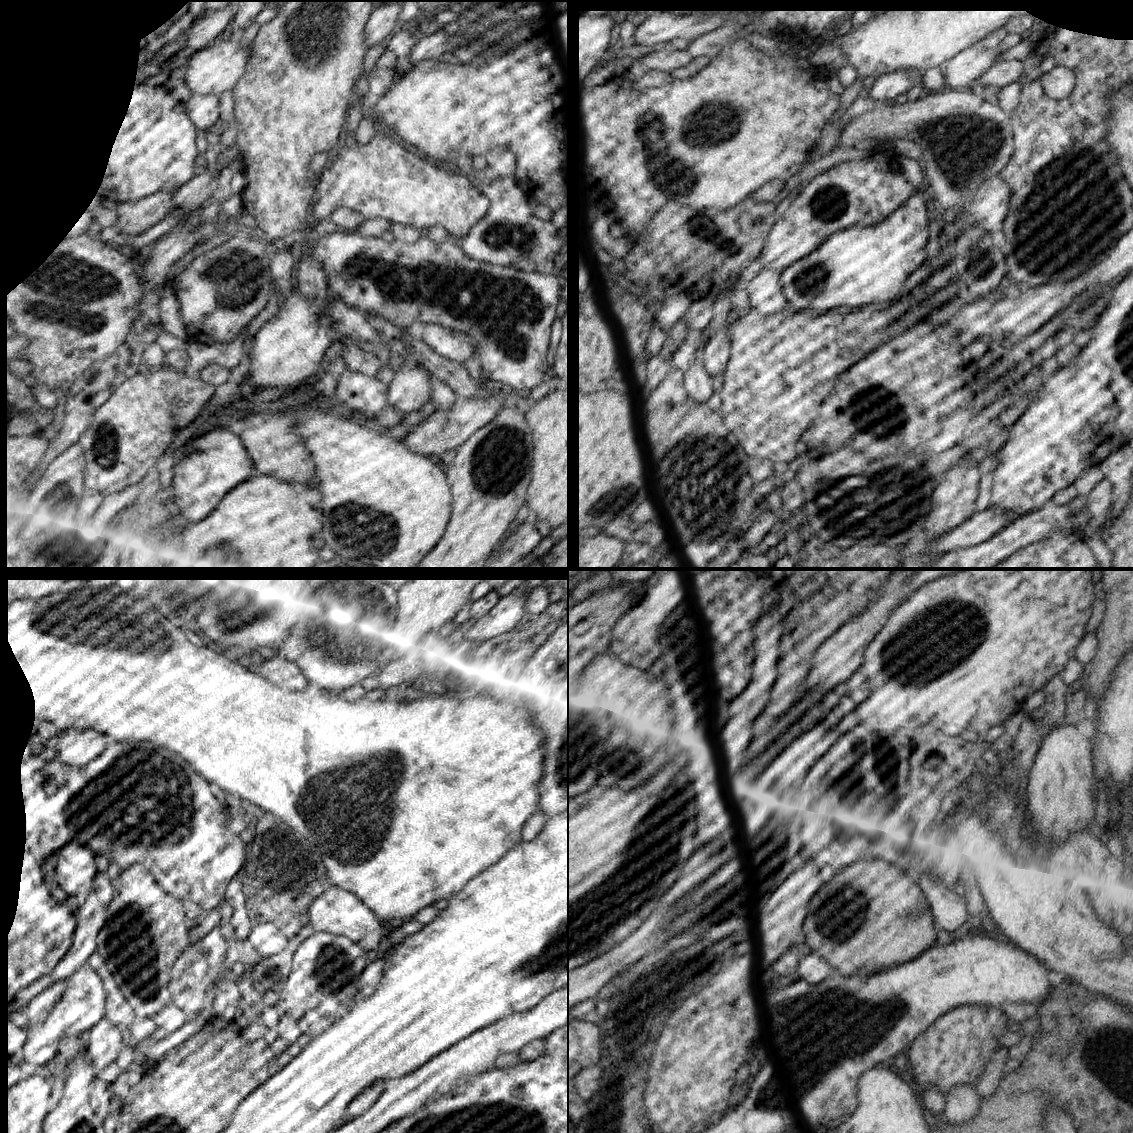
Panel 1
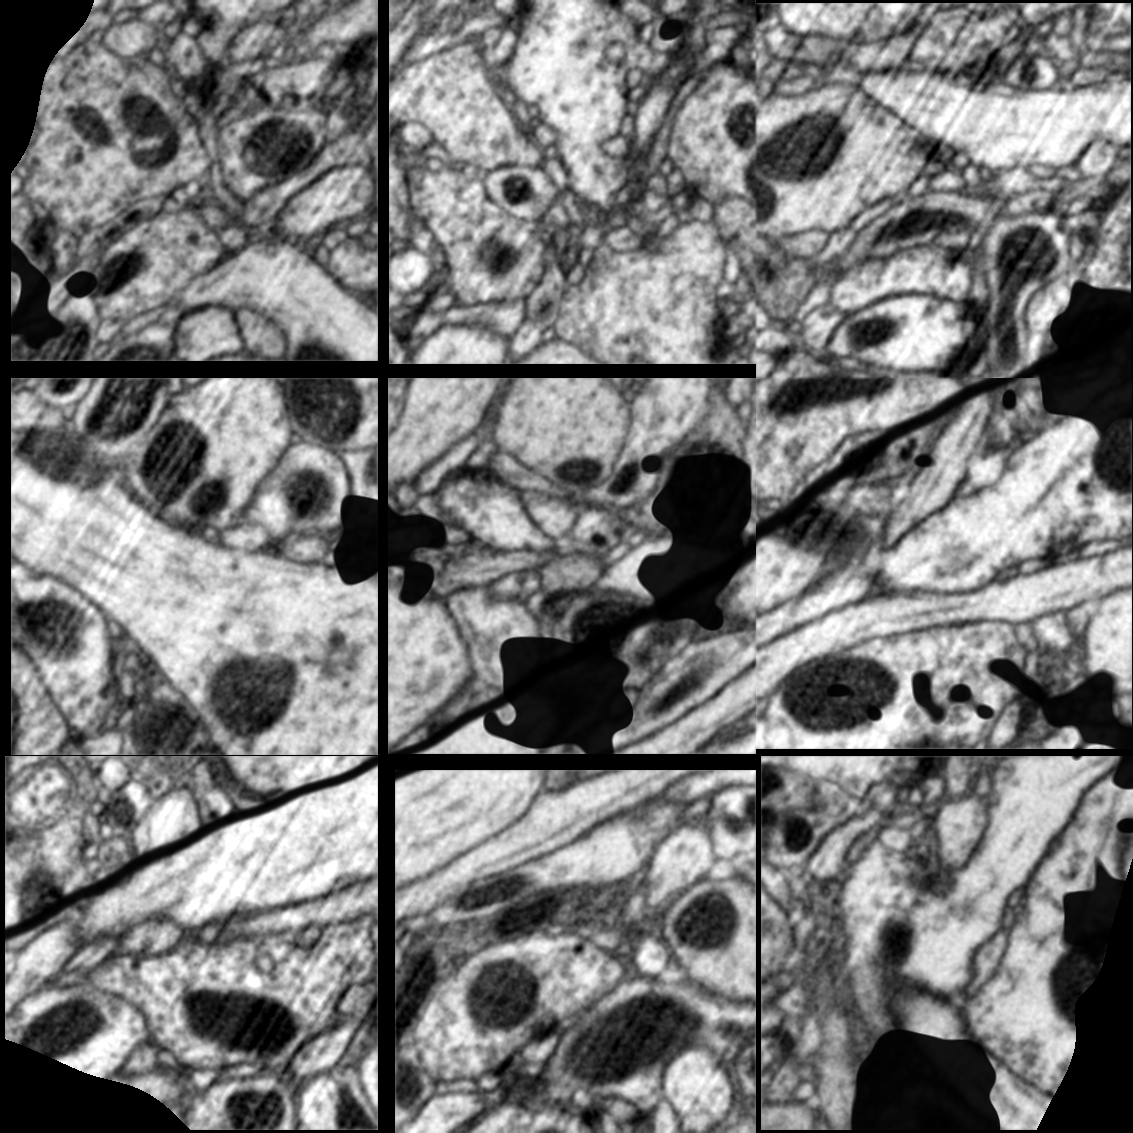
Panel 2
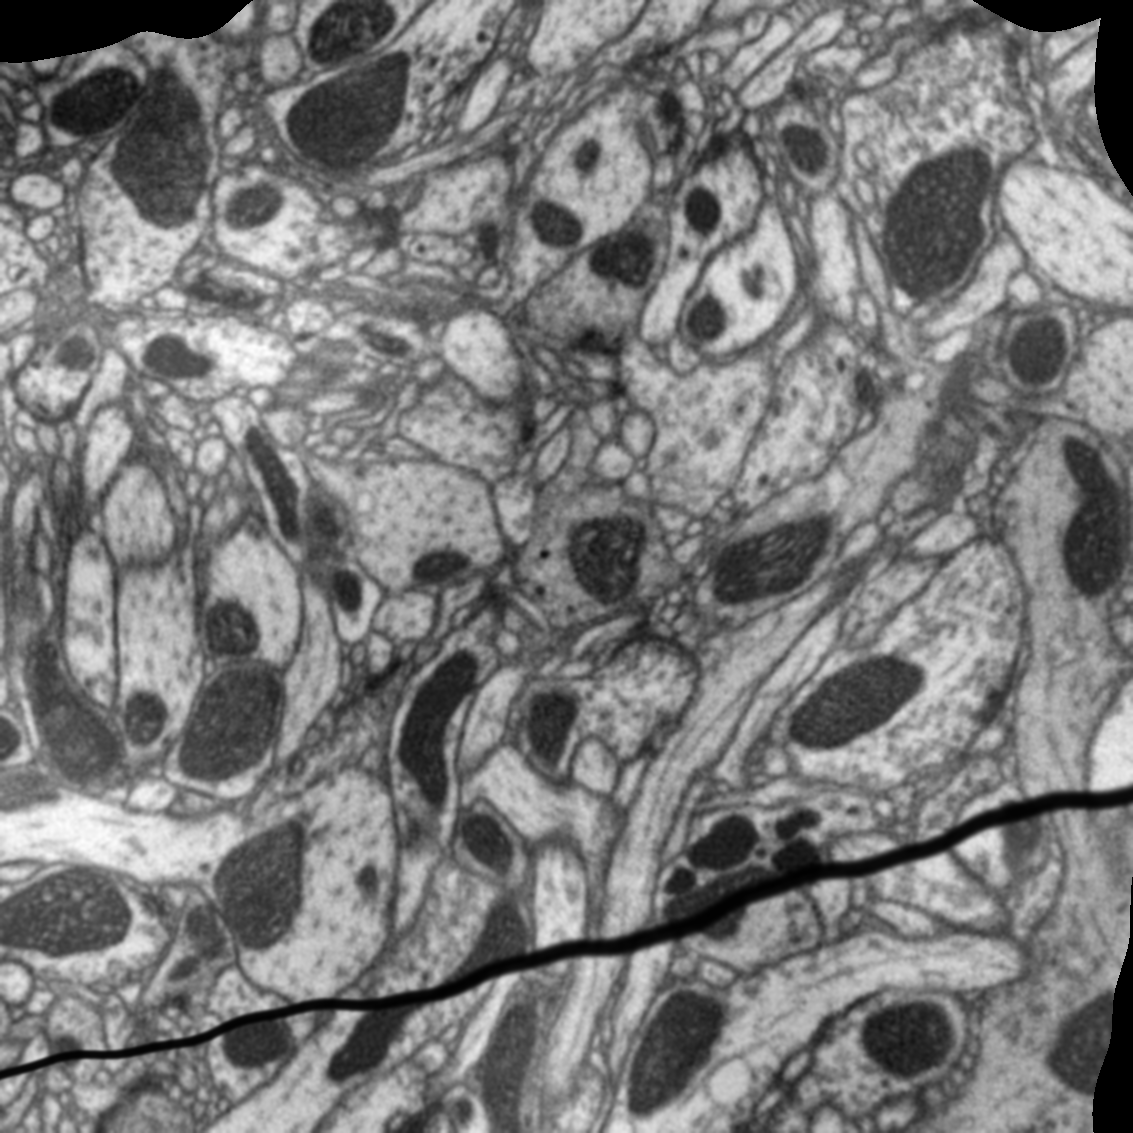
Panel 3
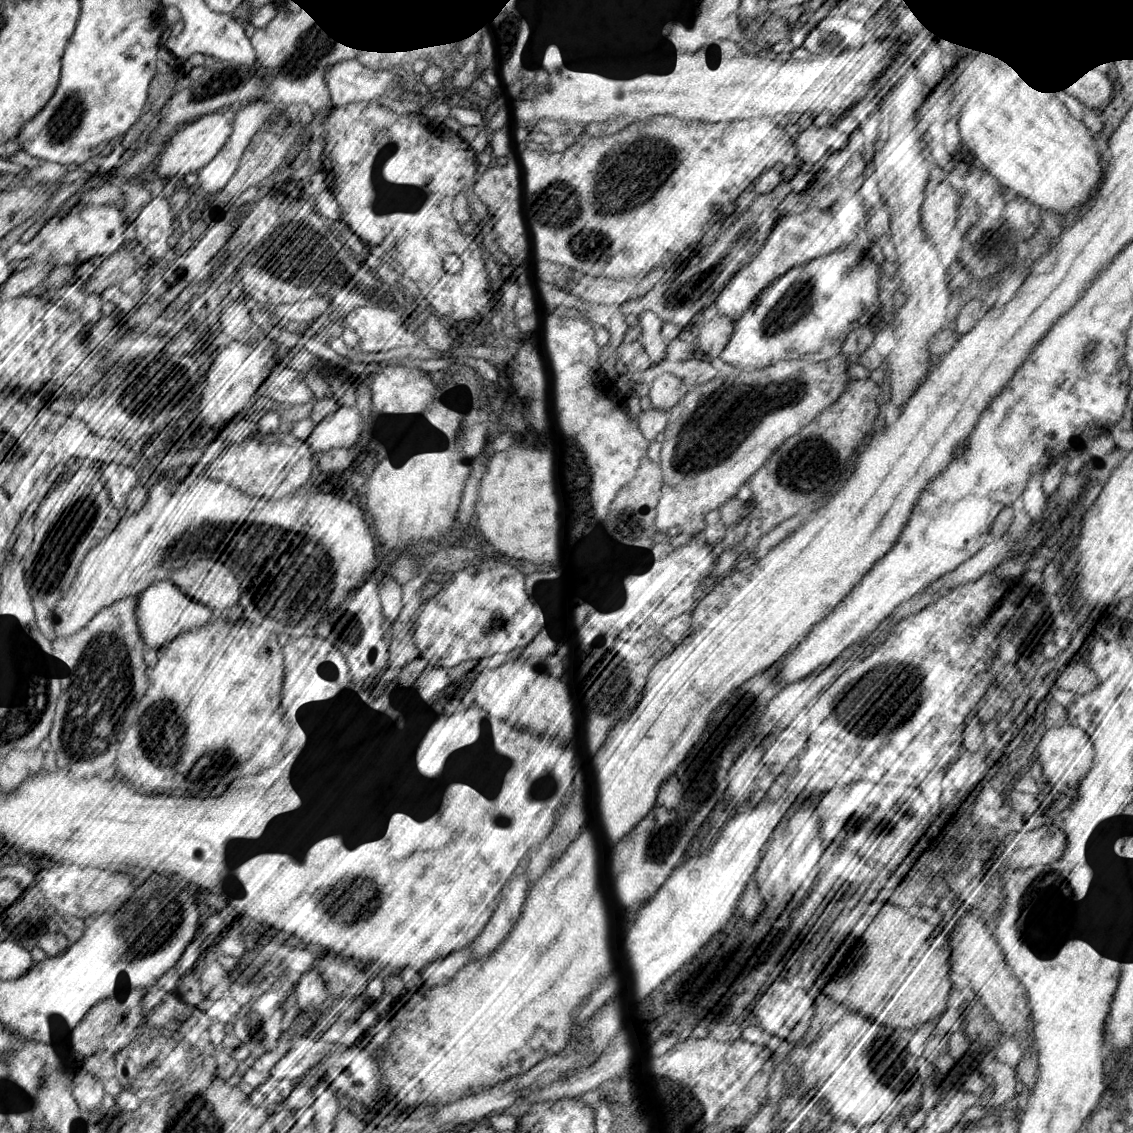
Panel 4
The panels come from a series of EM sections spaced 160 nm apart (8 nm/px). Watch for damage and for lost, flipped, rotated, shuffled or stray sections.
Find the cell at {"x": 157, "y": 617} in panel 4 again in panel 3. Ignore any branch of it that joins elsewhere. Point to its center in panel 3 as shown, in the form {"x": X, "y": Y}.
{"x": 90, "y": 649}

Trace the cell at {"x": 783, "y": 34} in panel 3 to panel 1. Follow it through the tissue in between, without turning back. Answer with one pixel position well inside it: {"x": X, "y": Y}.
{"x": 890, "y": 86}

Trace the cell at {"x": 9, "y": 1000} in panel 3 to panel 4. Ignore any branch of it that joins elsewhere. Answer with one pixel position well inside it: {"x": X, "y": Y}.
{"x": 9, "y": 961}

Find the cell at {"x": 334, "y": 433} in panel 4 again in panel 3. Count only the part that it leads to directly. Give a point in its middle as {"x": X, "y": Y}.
{"x": 212, "y": 457}

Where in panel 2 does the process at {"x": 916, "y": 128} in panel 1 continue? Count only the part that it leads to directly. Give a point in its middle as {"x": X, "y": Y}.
{"x": 1022, "y": 255}

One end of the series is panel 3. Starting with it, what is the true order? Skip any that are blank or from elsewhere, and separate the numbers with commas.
3, 1, 2, 4

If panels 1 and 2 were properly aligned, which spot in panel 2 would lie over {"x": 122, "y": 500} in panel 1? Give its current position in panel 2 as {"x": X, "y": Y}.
{"x": 110, "y": 345}

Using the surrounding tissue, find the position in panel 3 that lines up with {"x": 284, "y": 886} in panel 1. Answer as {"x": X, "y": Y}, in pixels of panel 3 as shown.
{"x": 204, "y": 968}

